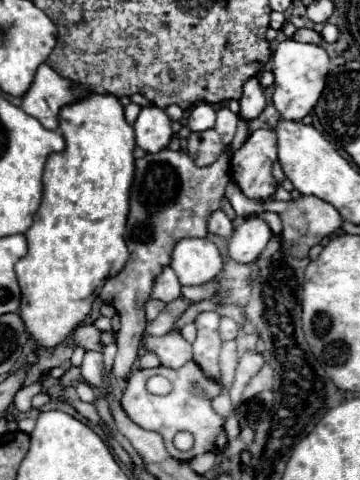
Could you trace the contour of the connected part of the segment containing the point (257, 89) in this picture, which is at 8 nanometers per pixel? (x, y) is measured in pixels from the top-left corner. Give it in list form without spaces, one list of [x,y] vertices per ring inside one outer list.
[[[250,79],[246,85],[244,85],[244,93],[242,93],[242,99],[240,99],[240,113],[238,117],[240,119],[246,119],[246,121],[252,121],[256,119],[266,107],[266,99],[264,99],[264,89],[262,85],[258,83],[258,79]]]

